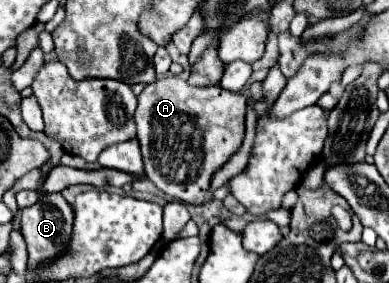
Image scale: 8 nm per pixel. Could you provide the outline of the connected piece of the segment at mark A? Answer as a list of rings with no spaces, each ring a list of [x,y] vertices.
[[[165,76],[147,84],[137,98],[135,124],[145,176],[161,192],[185,204],[203,204],[213,174],[243,142],[247,96],[241,92],[227,92],[221,86],[199,88],[177,76]]]

